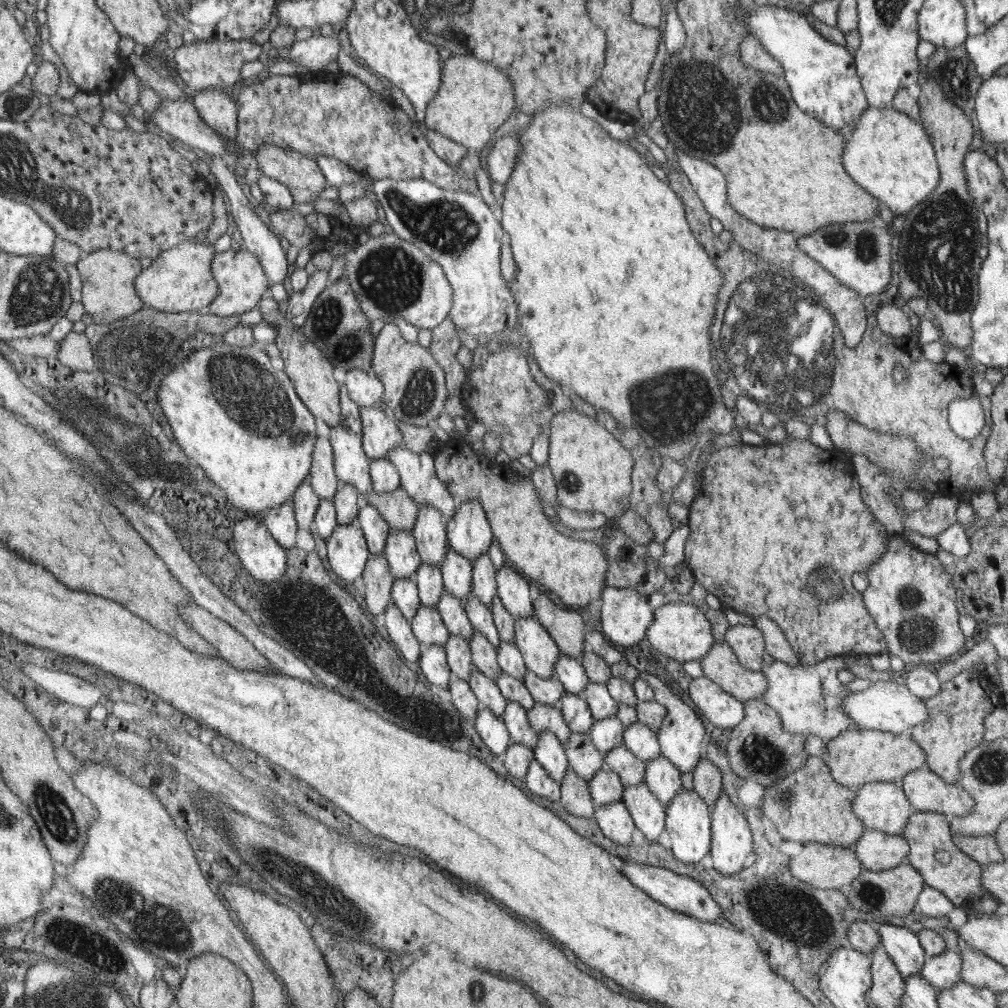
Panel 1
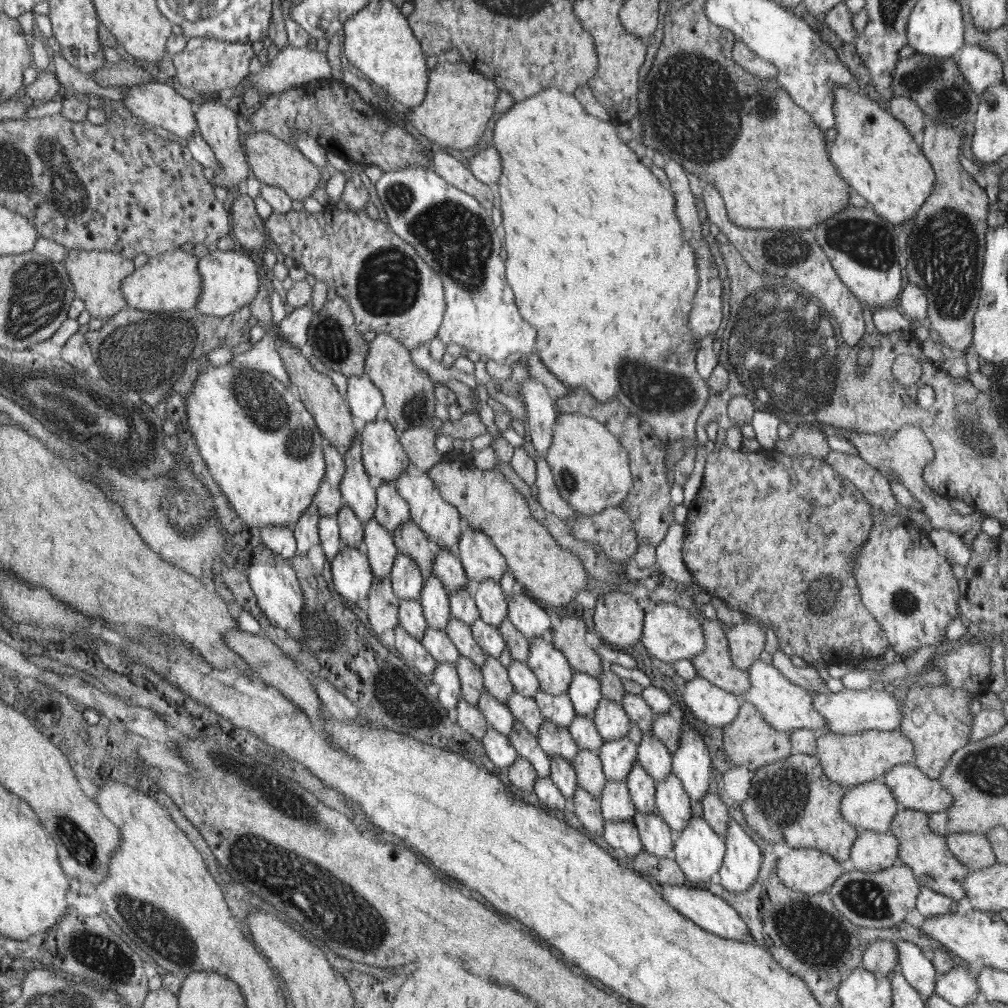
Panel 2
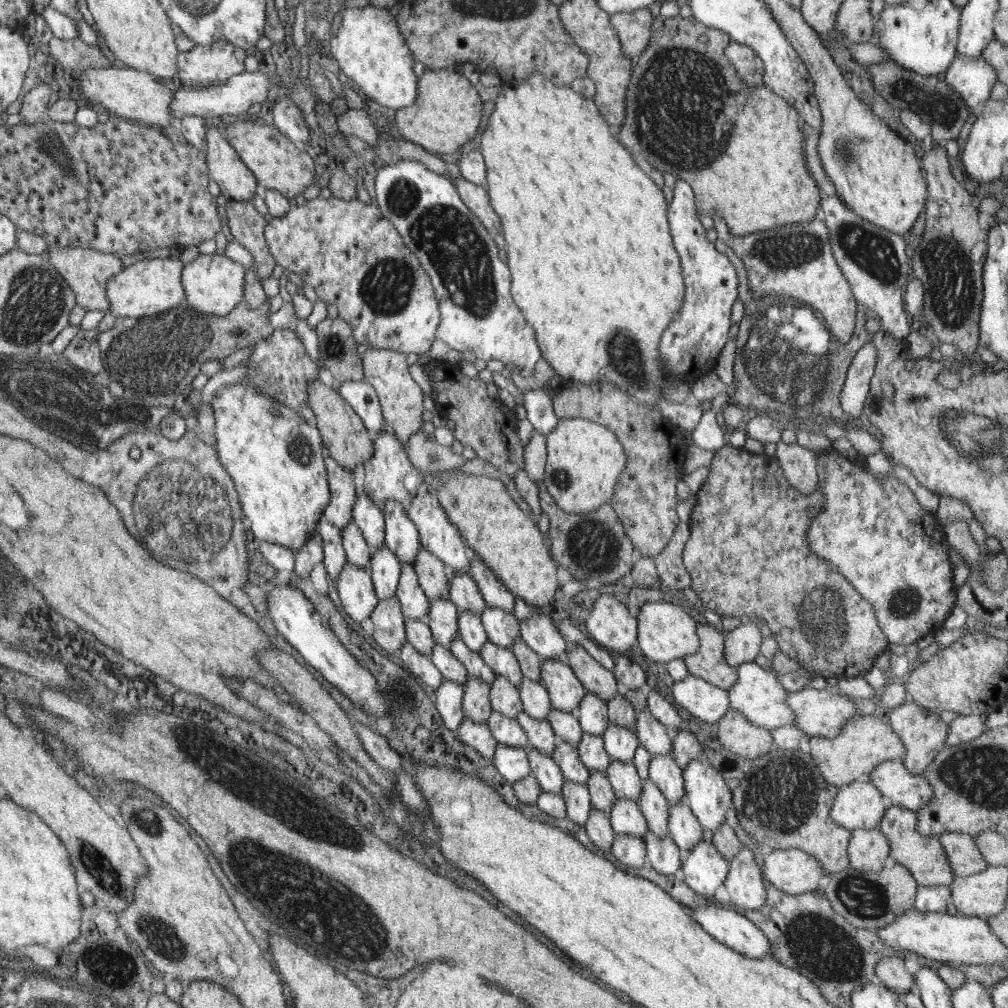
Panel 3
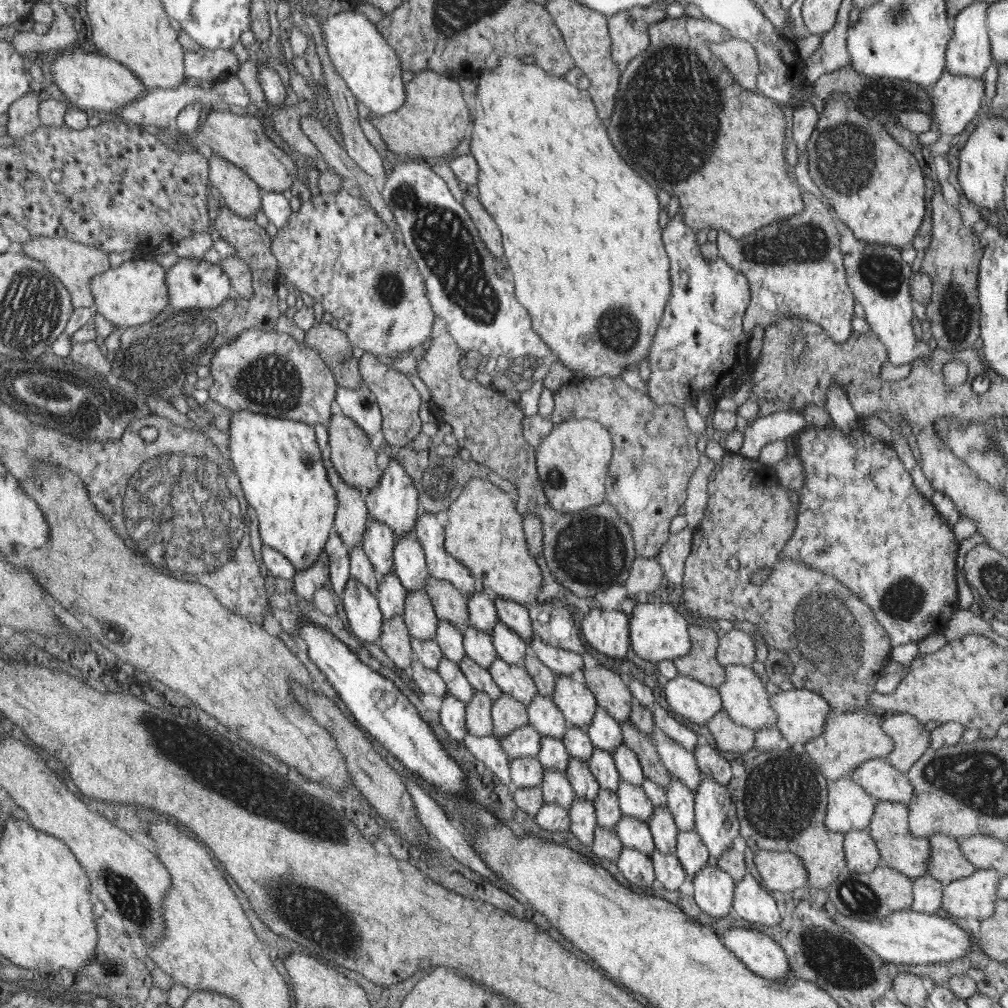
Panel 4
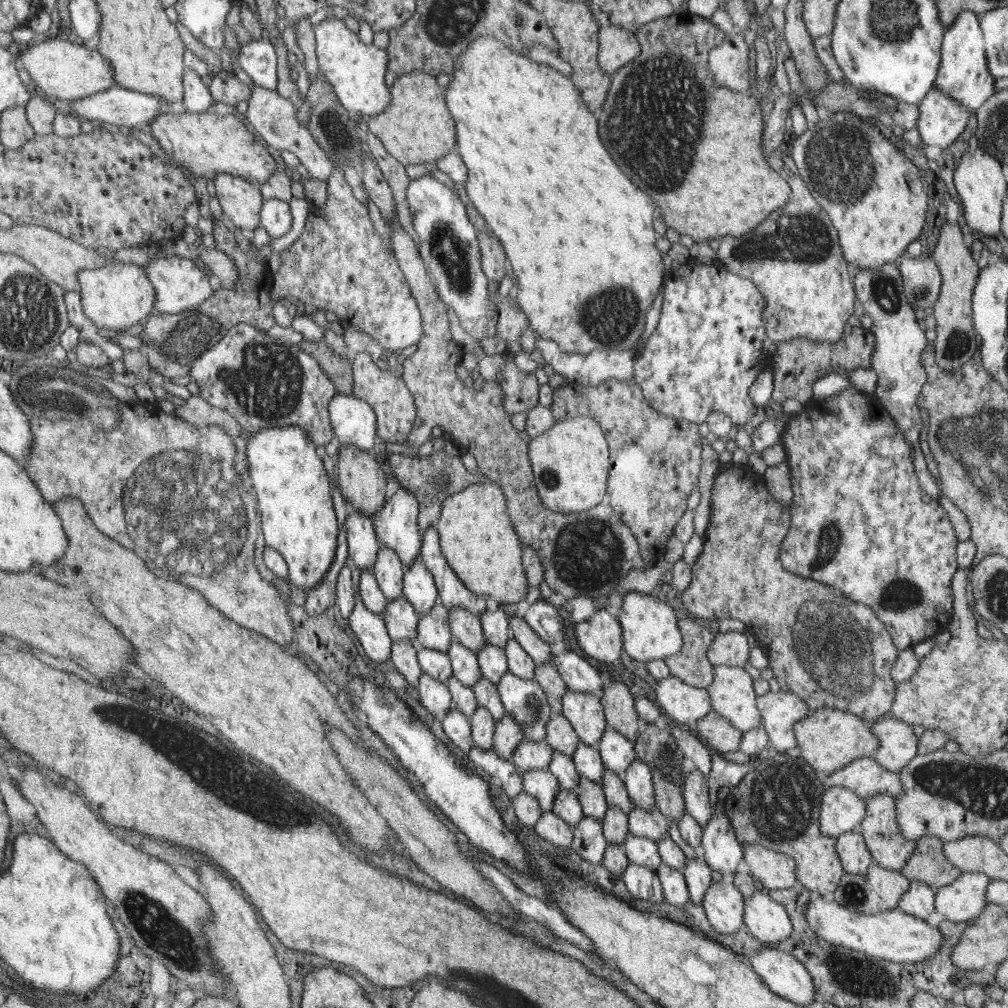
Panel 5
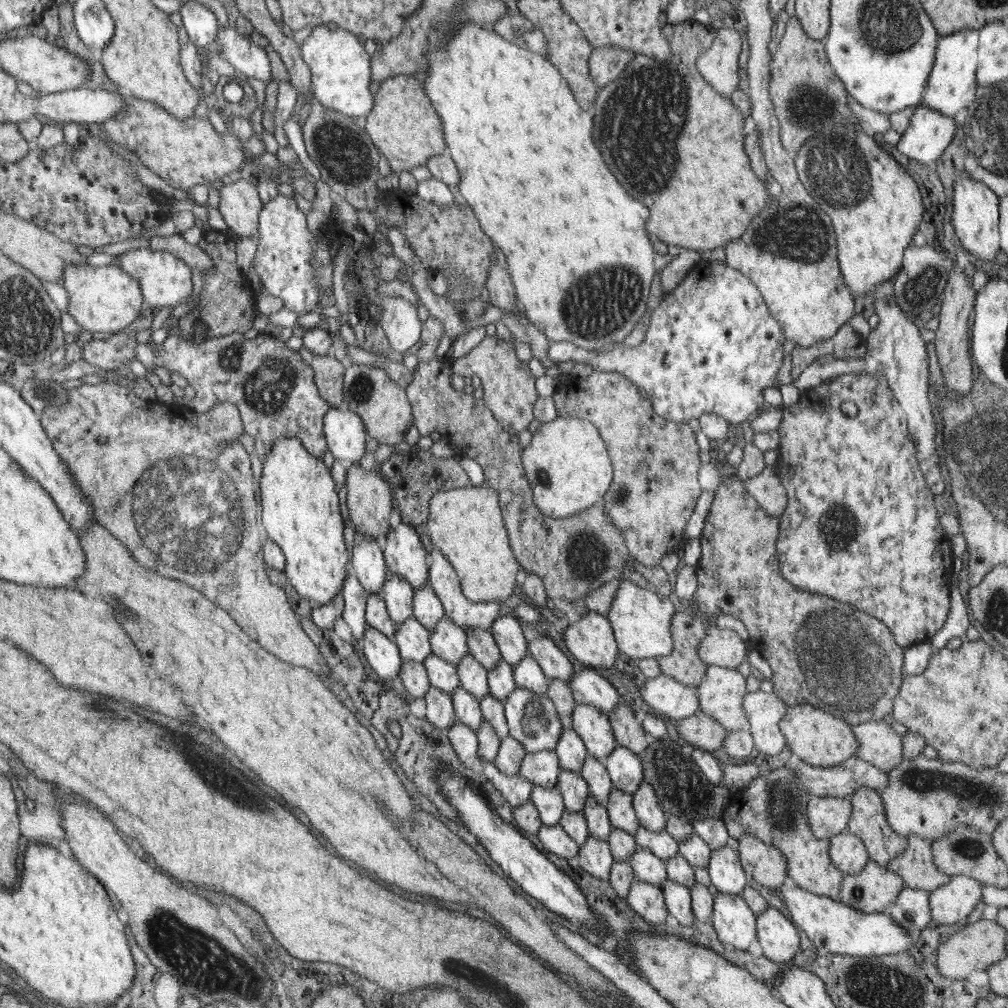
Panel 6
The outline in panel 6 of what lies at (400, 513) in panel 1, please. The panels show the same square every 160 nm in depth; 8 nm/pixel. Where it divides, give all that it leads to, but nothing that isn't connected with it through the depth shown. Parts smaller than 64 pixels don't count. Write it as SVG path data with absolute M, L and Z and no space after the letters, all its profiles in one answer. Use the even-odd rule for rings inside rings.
M481 628L465 630L469 653L487 671L494 670L502 655L491 631Z

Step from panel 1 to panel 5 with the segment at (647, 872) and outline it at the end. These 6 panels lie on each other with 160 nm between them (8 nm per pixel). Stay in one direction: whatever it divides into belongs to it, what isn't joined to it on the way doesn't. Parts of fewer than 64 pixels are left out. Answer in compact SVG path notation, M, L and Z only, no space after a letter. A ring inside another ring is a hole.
M766 946L744 959L759 973L768 988L784 1000L794 1002L796 1006L810 1006L816 1002L819 995L810 973L791 954L776 949L776 946Z

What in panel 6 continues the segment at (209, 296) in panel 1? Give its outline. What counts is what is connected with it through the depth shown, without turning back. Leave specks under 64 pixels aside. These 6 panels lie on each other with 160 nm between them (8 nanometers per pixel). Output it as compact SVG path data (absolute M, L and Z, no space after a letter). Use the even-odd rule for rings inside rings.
M69 264L63 272L62 285L69 294L68 313L86 331L120 333L139 317L143 289L139 280L116 265L94 267L89 264Z

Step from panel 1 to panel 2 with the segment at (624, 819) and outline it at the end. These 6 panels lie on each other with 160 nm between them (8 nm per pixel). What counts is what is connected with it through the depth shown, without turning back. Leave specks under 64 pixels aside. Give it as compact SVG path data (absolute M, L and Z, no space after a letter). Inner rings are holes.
M604 820L602 835L612 848L621 848L630 858L634 858L643 850L639 830L633 822Z

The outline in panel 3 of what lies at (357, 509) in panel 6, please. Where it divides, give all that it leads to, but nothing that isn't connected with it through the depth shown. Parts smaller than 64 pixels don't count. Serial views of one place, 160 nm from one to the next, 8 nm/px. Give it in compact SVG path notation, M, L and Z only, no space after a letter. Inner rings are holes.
M320 380L312 381L309 405L315 414L320 434L324 439L324 446L330 457L351 471L354 471L358 462L364 464L371 459L375 450L372 450L372 440L368 438L367 427L351 404L340 396L336 387L328 387Z

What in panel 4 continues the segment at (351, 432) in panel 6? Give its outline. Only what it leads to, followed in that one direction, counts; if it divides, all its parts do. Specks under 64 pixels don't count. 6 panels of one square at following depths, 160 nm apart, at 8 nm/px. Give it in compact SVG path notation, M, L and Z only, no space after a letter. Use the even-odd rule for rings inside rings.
M366 384L360 385L357 389L338 387L335 403L336 409L355 420L368 436L380 430L383 418L380 418L378 401L375 393Z

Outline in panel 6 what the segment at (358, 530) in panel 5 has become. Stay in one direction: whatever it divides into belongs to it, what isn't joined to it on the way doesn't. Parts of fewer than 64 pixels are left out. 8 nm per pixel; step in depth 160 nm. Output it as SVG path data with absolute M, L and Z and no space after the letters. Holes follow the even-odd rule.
M356 533L356 543L352 554L352 571L361 582L367 594L382 596L386 580L386 564L378 542Z

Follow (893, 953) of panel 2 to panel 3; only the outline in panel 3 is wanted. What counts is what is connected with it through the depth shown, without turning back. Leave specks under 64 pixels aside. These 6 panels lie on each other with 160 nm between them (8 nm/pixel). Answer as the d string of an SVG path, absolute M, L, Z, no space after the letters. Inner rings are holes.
M883 956L875 966L877 976L891 991L900 995L906 994L910 989L916 988L915 976L904 965L902 956Z

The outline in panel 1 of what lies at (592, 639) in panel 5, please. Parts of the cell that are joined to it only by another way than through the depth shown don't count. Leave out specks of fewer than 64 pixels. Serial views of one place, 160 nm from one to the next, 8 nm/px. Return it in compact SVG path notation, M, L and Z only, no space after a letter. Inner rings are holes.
M607 587L601 597L603 635L614 644L636 646L655 622L655 612L648 604L648 596L628 588Z

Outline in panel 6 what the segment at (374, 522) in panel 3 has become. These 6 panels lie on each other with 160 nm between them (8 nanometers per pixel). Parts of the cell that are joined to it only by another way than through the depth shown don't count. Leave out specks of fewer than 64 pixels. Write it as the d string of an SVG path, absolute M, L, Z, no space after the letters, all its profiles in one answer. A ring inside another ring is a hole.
M388 571L382 597L385 600L389 617L396 624L396 628L404 620L413 616L413 588L399 574Z

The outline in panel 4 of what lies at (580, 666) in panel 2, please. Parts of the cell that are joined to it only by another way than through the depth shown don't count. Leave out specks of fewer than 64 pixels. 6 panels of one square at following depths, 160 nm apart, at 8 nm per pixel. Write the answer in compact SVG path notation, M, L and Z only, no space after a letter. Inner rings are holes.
M601 666L584 667L583 672L585 683L594 693L598 706L605 708L619 724L626 723L632 712L634 694L619 674Z

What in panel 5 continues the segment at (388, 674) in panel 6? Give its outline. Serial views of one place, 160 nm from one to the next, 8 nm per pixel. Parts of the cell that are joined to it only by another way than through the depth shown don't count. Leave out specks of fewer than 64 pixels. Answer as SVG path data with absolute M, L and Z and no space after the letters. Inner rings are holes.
M350 560L349 565L352 568L352 583L356 596L354 608L347 618L348 622L354 634L359 638L362 650L378 664L386 662L388 658L391 658L393 640L385 627L383 615L369 611L364 606L362 598L358 596L358 584L362 570Z

